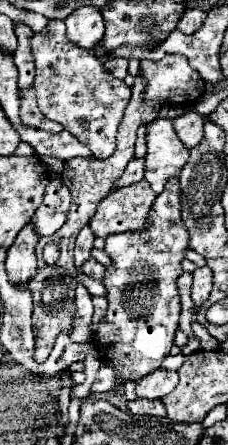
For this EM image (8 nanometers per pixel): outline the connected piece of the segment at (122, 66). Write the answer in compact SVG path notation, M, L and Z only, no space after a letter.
M108 58L104 62L104 66L106 66L106 70L110 70L120 80L124 80L128 74L128 60L126 58Z

